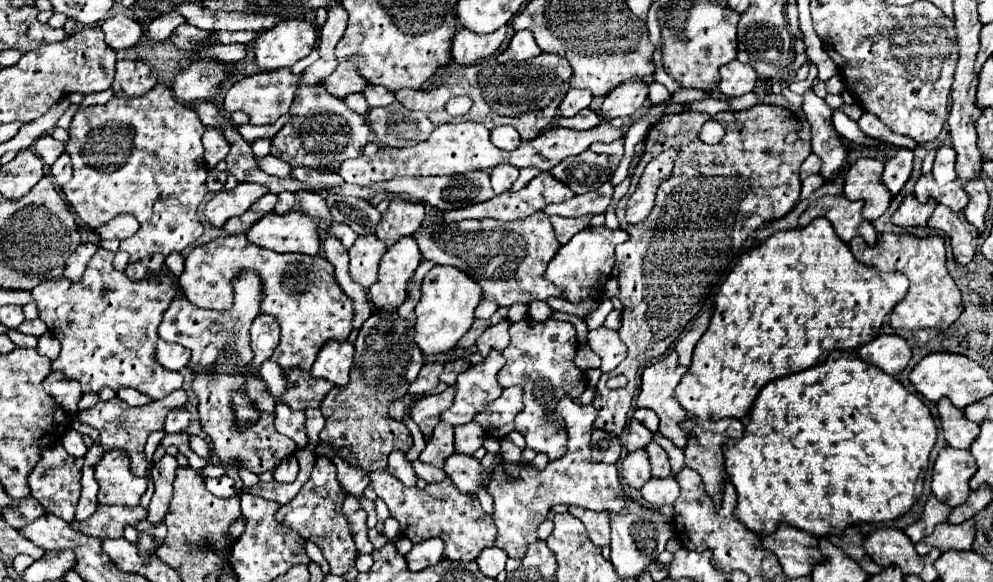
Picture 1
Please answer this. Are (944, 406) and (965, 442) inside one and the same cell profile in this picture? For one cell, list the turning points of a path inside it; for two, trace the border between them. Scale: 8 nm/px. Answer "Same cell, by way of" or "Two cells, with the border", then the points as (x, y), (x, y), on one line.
Same cell, by way of (957, 424)

